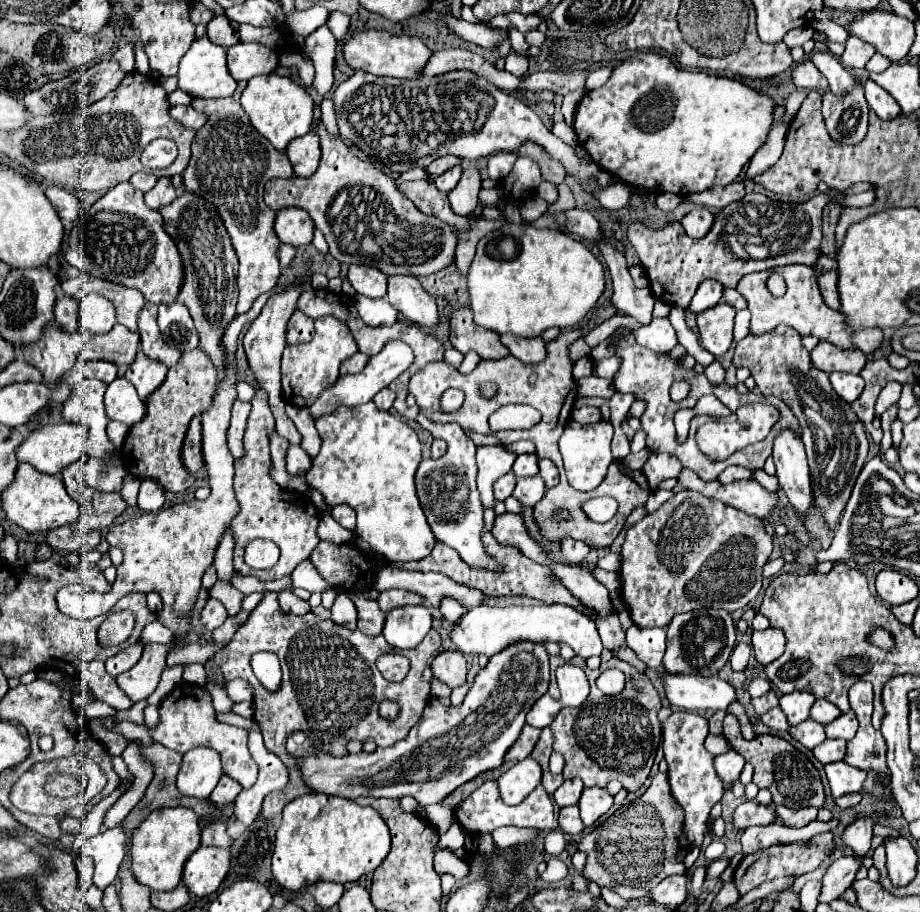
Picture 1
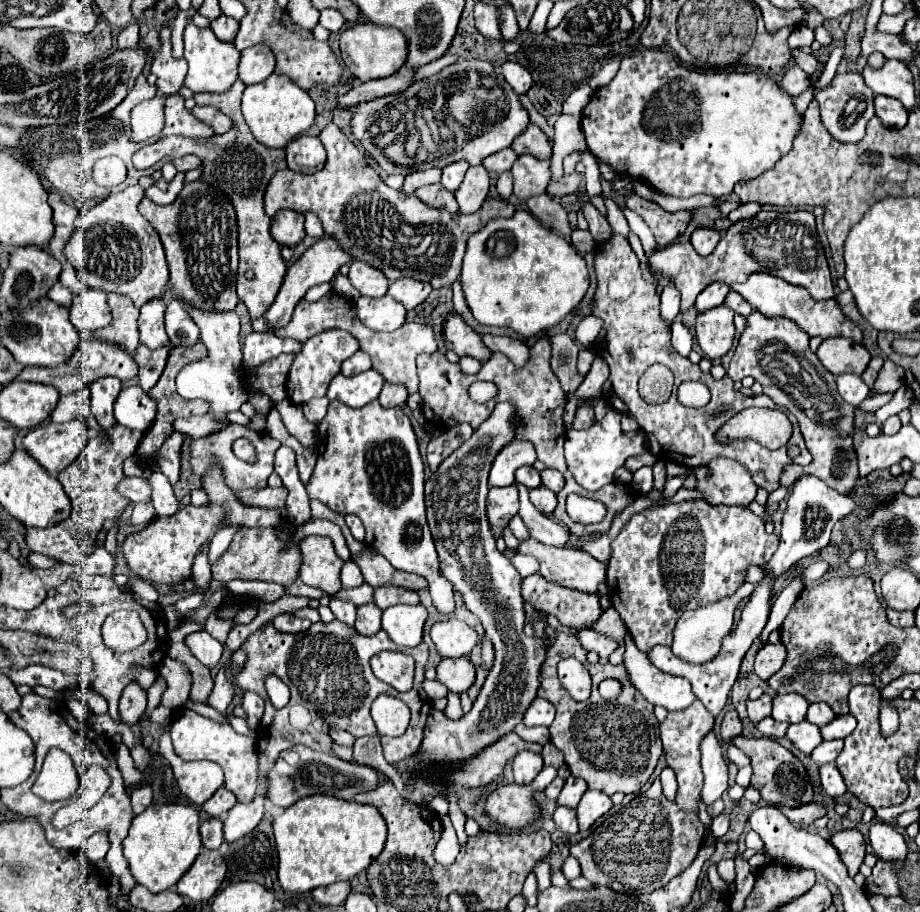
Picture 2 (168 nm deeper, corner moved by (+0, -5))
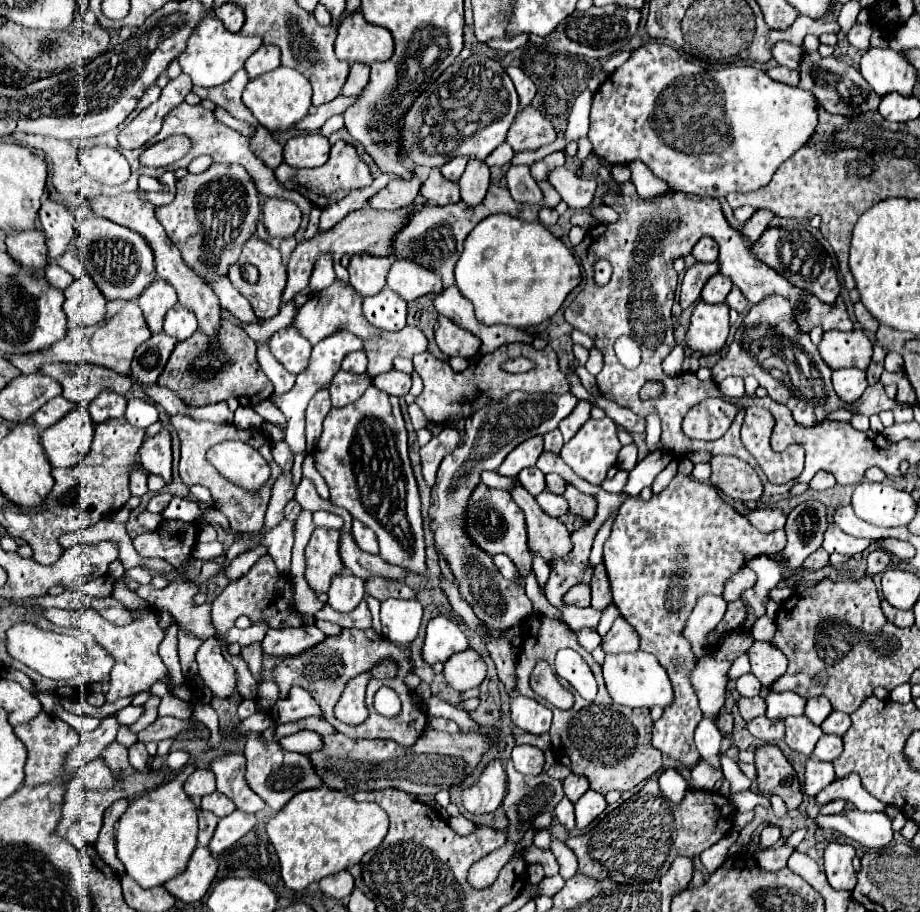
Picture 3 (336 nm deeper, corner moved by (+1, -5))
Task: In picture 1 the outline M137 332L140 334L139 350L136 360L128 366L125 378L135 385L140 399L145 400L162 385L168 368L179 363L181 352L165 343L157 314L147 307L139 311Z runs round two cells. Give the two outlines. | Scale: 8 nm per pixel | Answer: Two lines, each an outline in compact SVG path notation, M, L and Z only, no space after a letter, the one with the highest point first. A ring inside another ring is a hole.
M147 307L139 311L137 332L140 334L139 350L144 351L148 358L163 363L165 368L179 363L181 352L165 343L158 326L157 314Z
M138 350L136 360L128 366L125 378L135 385L140 399L145 400L162 385L167 372L168 368L163 363L148 358L144 351Z

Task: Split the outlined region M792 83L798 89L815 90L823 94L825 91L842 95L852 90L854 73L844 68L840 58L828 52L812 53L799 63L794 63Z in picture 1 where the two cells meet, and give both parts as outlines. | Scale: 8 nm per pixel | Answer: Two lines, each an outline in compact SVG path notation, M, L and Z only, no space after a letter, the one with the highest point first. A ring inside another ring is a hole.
M828 52L812 53L810 61L816 65L818 71L827 79L830 92L842 95L846 91L852 90L855 80L854 73L844 68L840 58Z
M807 56L799 63L794 63L792 69L792 83L798 89L815 90L823 94L829 91L829 85L824 75L820 74L818 68Z

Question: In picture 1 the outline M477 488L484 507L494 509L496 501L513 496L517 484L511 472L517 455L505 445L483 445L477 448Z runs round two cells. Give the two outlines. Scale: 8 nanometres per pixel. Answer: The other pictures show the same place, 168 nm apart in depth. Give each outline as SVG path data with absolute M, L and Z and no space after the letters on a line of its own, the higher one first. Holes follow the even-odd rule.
M483 445L477 448L477 488L484 507L494 509L496 499L493 484L496 479L511 472L517 455L505 445Z
M514 472L506 473L499 479L496 479L493 484L493 494L496 501L505 502L505 499L513 496L513 491L517 484L516 475Z

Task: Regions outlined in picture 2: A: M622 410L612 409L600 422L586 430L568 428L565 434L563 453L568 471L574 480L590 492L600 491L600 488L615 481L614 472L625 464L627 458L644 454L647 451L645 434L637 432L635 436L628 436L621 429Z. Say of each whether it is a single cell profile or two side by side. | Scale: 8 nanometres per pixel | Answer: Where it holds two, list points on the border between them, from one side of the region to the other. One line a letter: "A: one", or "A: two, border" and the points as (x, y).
A: one

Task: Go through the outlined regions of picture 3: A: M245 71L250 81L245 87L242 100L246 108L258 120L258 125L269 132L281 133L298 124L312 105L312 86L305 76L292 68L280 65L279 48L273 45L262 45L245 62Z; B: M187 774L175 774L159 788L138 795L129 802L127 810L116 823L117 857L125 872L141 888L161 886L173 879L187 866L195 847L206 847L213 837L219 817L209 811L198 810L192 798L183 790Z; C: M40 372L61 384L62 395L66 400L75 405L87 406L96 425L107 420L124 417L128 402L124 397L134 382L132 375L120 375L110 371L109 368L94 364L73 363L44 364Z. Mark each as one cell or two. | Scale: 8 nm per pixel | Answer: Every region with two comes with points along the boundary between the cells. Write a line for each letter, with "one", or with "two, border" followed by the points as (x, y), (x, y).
A: two, border (280, 65), (265, 72), (250, 79)
B: two, border (199, 810), (197, 812), (198, 844)
C: two, border (124, 396), (110, 390), (104, 390), (87, 406)

